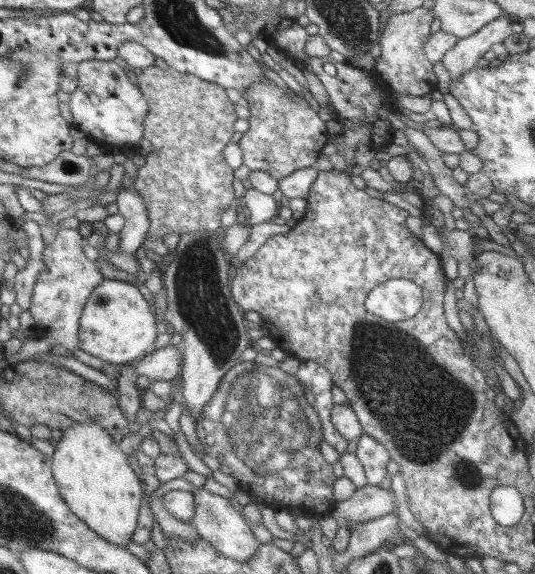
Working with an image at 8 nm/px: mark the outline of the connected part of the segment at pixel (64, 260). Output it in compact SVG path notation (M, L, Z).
M66 228L58 230L54 240L47 247L43 247L41 252L43 268L36 275L28 311L34 319L34 325L46 330L43 338L52 340L50 352L70 354L73 348L76 348L82 307L92 289L103 279L94 261L82 253L82 242L84 239L76 229Z

